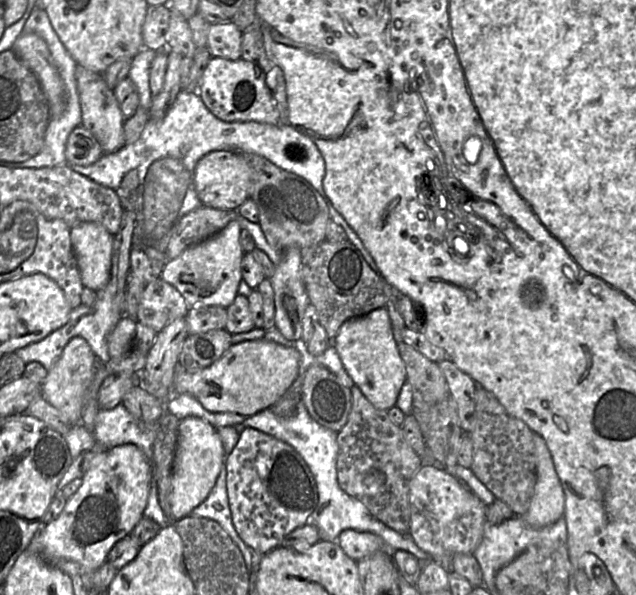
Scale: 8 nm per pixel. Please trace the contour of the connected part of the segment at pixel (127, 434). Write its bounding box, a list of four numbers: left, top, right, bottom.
[94,404,158,463]

